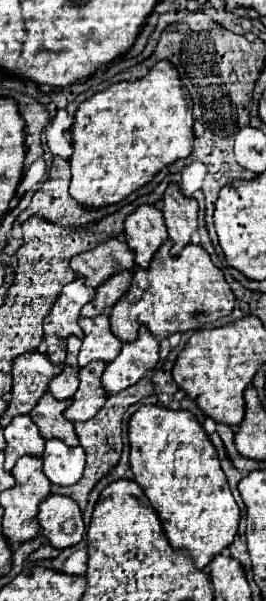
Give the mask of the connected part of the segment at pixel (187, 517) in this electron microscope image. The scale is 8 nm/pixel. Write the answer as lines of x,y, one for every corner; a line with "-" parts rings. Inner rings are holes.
154,404
142,406
132,414
128,424
128,440
130,470
134,474
134,480
142,486
150,504
158,512
170,546
174,550
188,552
192,562
202,570
216,554
220,554
226,546
232,544
240,520
240,508
230,494
226,476
218,462
216,448
212,446
208,434
198,424
194,414
190,414
188,410
170,410

